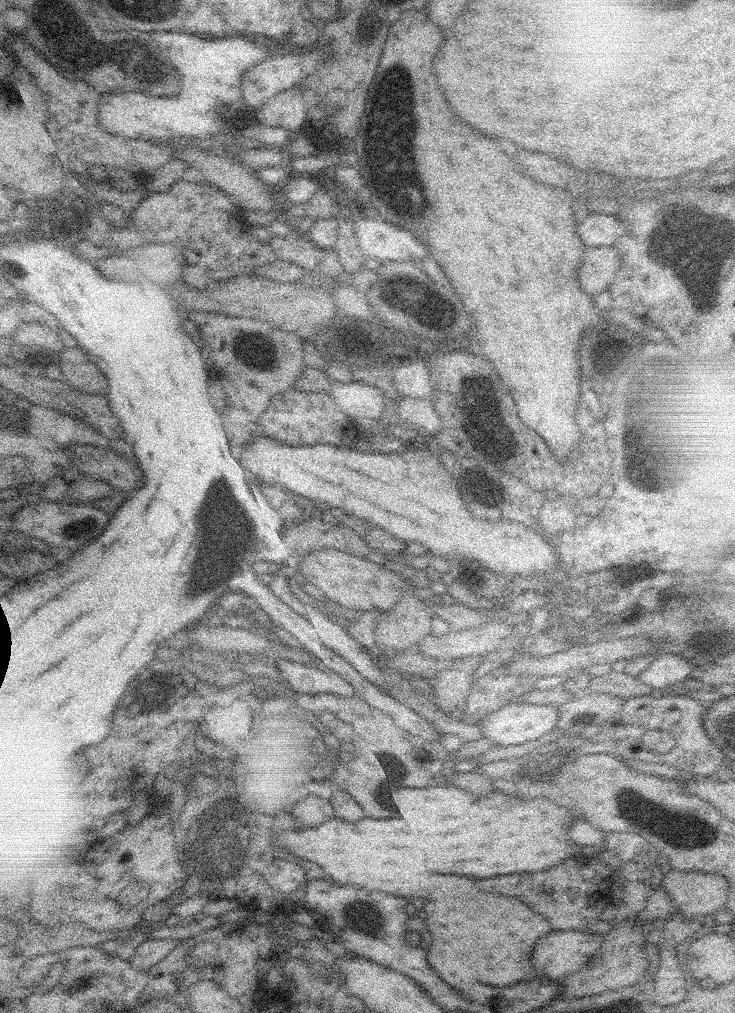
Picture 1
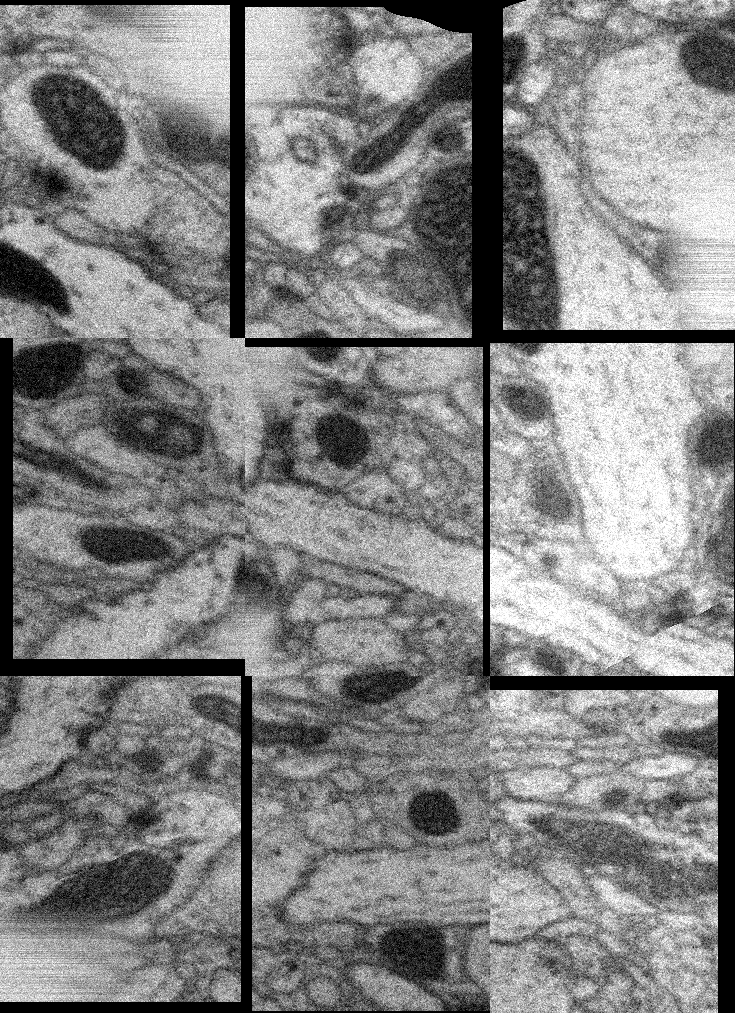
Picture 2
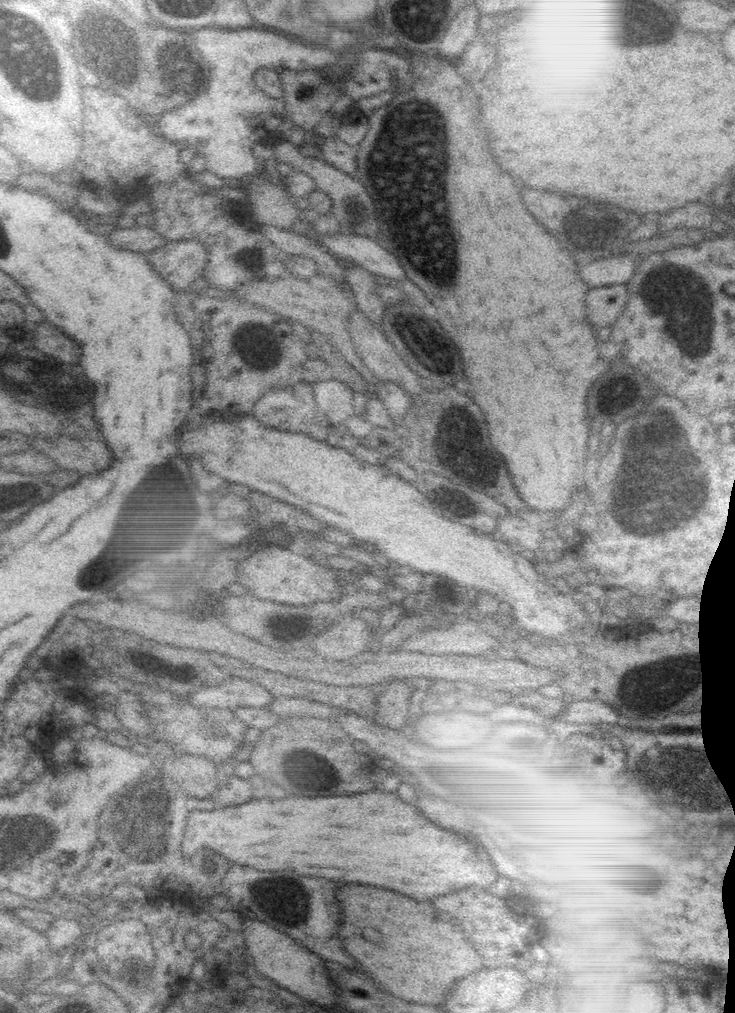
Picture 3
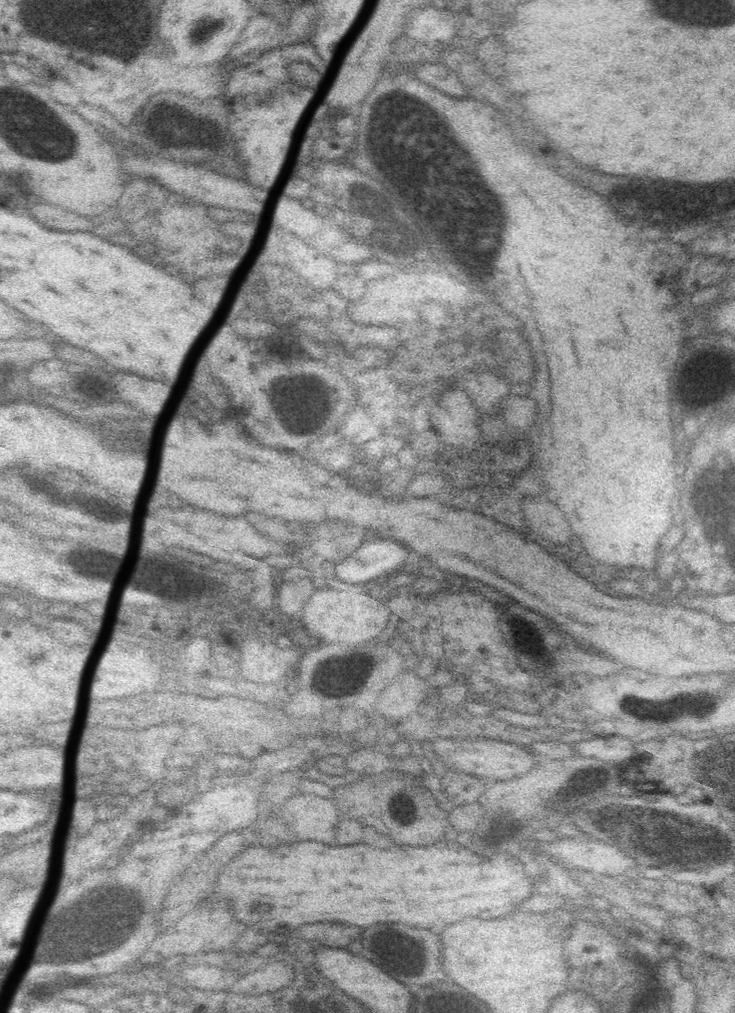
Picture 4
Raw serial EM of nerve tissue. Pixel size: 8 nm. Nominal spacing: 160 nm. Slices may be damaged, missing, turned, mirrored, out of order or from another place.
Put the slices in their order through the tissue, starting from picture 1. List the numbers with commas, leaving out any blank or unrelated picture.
1, 3, 2, 4

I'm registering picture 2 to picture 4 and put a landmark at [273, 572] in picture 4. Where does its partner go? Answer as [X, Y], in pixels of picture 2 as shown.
[275, 591]

